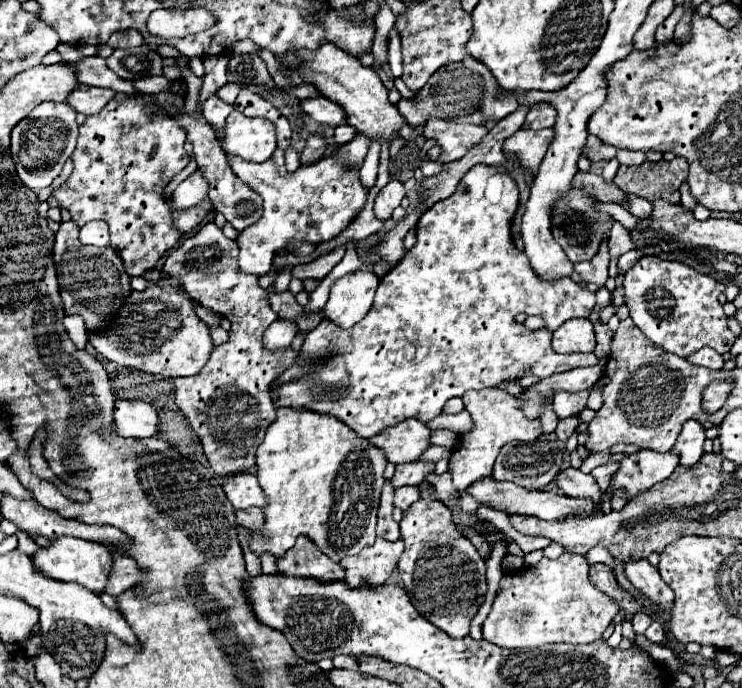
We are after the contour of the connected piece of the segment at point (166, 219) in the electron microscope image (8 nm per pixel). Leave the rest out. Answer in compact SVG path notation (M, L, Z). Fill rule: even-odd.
M116 93L98 113L80 125L78 145L72 153L74 171L54 191L54 197L70 211L76 225L104 221L110 227L110 245L132 277L152 271L158 259L176 245L180 233L172 225L172 211L162 199L164 185L180 173L190 157L184 151L186 129L176 125L174 111L182 109L184 95L158 93L148 97ZM156 105L158 111L150 111Z

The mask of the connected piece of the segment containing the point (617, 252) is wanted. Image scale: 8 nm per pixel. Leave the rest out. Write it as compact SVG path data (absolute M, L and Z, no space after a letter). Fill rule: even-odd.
M617 221L610 232L610 237L608 241L610 258L618 258L626 252L636 248L635 243L632 241L629 231L622 227Z

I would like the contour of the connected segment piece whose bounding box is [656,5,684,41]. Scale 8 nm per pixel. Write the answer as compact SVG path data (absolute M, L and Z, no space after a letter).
M676 7L674 9L674 13L662 23L662 25L658 25L658 29L656 29L656 41L672 41L672 35L674 35L674 27L676 27L676 23L682 19L682 15L684 15L684 7Z

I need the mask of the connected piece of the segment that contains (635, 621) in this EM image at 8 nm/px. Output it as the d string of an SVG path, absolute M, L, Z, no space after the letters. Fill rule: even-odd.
M638 611L634 617L632 617L632 625L634 625L634 631L636 633L644 633L648 627L650 627L650 623L652 623L654 619L648 615L648 613L644 613L644 611Z

